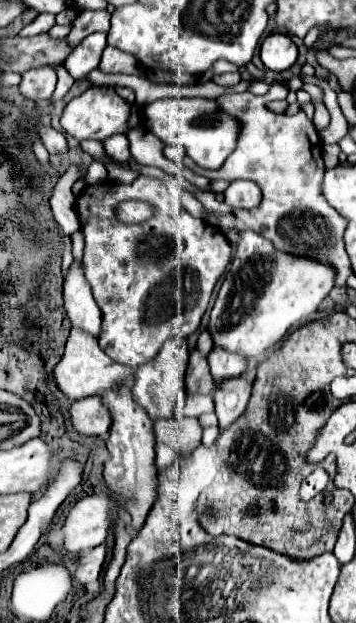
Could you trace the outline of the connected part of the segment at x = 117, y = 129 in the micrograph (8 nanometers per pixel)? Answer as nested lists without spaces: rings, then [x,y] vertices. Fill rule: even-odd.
[[[89,87],[83,95],[79,95],[67,103],[67,107],[63,109],[63,115],[61,115],[61,127],[69,137],[77,139],[79,143],[83,139],[105,141],[117,133],[127,133],[131,129],[129,117],[131,117],[131,105],[125,99],[121,99],[111,89]]]

